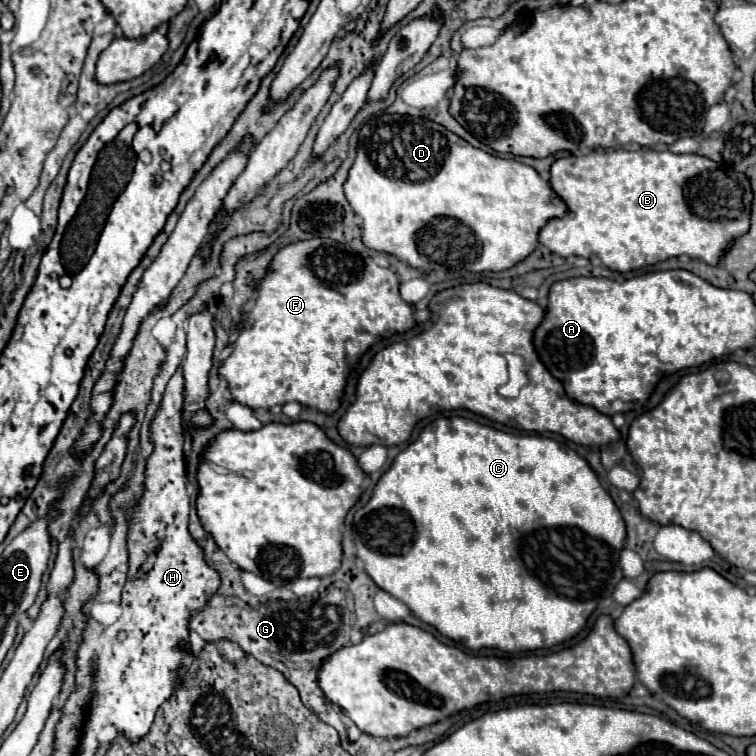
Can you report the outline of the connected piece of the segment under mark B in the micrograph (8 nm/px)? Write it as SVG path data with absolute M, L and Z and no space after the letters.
M602 151L582 157L560 157L550 167L550 187L568 205L566 217L550 219L538 233L538 243L554 255L580 255L600 259L612 271L636 271L656 261L688 255L708 265L720 261L732 239L744 235L750 227L752 189L746 175L722 167L700 155L676 155L672 151Z

